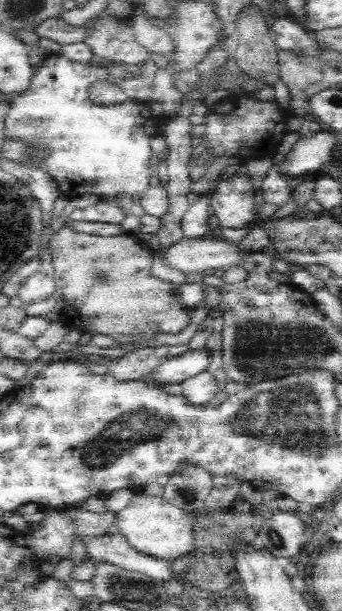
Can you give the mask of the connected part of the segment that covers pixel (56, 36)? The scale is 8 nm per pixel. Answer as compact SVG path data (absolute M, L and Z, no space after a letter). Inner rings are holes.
M61 16L47 18L34 30L40 38L49 38L61 45L85 42L87 38L87 22L81 26L73 26L63 22Z

